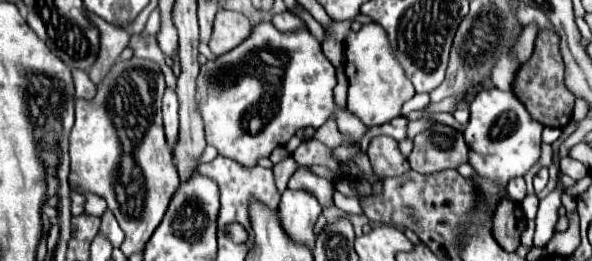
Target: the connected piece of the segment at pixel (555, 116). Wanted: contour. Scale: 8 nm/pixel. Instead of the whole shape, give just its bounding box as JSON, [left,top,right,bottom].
[512,30,576,128]

